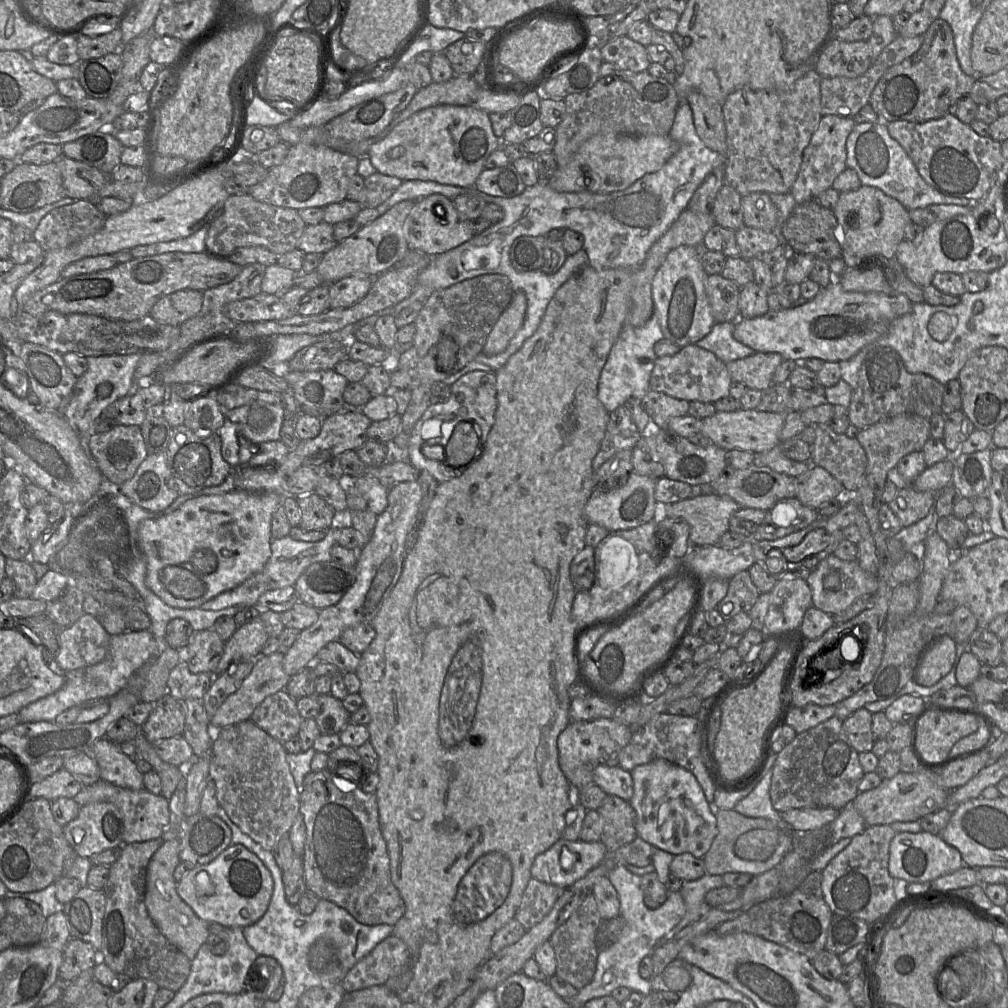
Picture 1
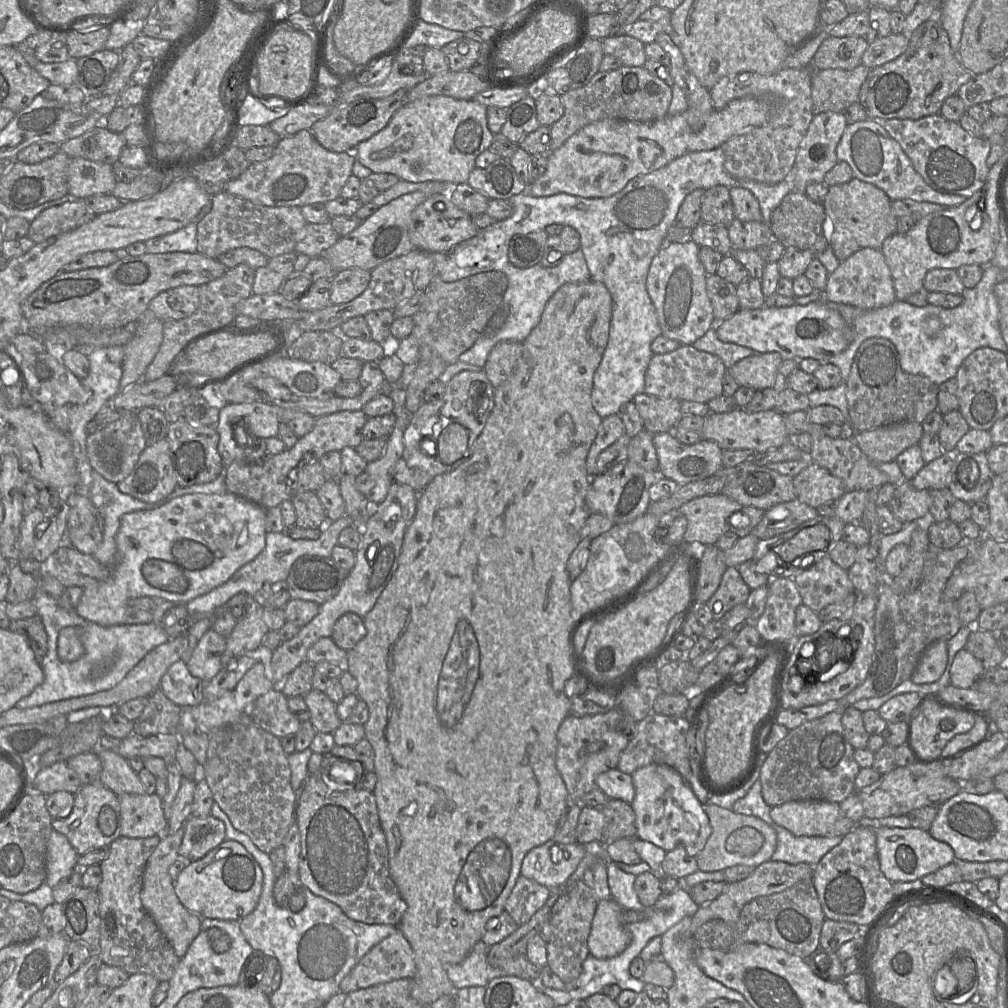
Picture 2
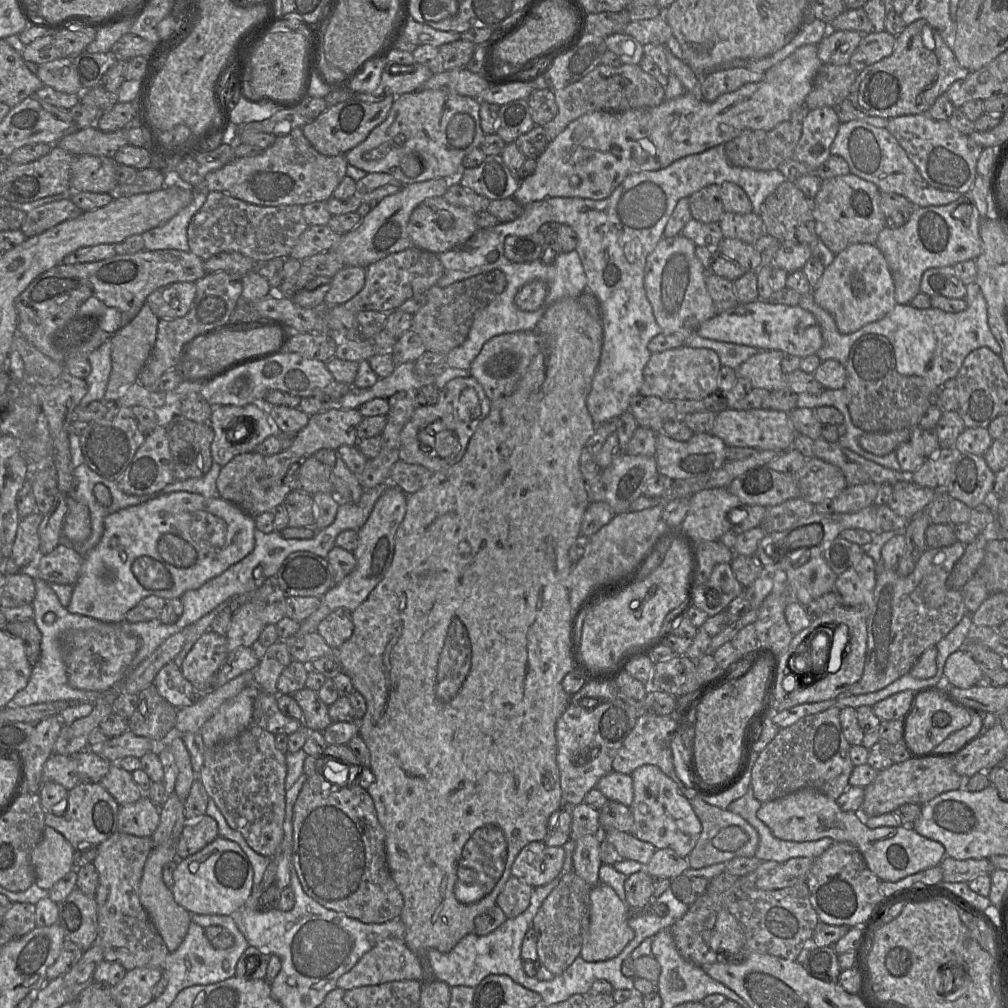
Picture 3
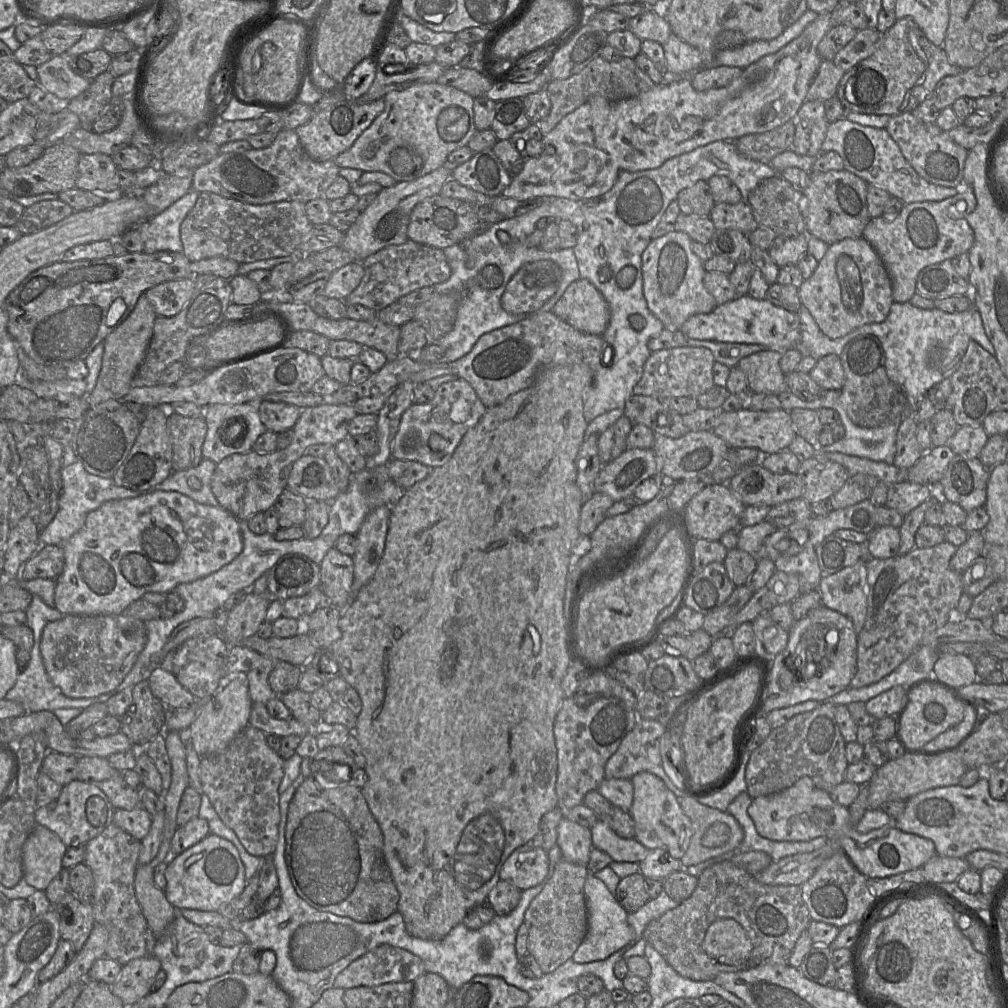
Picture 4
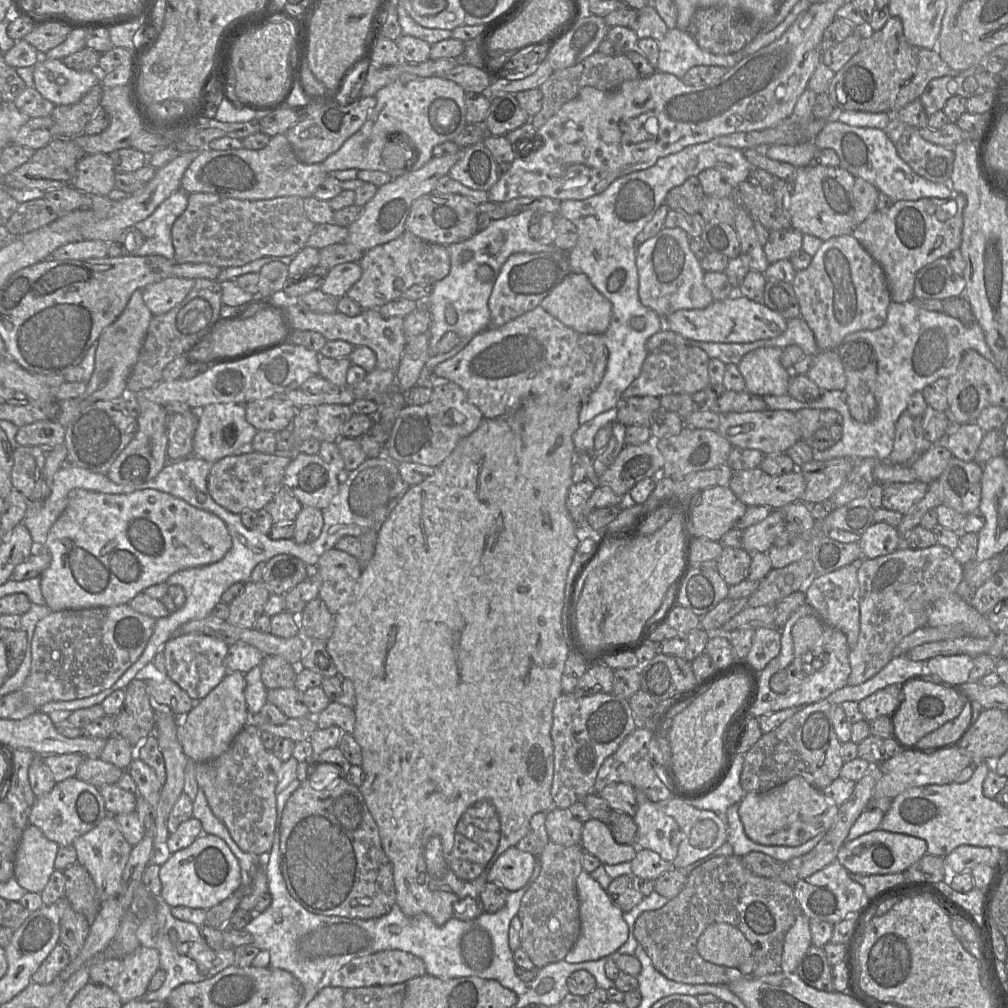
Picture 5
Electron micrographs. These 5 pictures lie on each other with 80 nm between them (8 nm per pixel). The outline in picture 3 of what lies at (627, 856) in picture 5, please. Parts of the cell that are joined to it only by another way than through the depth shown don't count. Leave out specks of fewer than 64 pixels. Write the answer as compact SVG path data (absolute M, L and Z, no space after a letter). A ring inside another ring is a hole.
M606 829L601 832L602 841L612 843L625 860L635 860L647 865L657 848L650 842L638 839L632 833L617 829Z

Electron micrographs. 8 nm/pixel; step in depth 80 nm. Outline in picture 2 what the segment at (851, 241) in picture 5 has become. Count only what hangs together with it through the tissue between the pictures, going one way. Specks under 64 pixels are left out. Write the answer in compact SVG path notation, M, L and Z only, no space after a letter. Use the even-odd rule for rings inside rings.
M862 248L840 262L837 269L829 274L821 293L828 303L851 305L863 310L886 307L896 300L890 268L881 249L875 248Z

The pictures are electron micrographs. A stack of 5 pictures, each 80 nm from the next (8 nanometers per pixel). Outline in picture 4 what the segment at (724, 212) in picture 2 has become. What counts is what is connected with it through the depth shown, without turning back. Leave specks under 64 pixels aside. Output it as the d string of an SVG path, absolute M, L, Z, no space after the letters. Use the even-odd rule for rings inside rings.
M699 180L694 185L681 190L675 200L681 213L707 216L715 205L707 181Z

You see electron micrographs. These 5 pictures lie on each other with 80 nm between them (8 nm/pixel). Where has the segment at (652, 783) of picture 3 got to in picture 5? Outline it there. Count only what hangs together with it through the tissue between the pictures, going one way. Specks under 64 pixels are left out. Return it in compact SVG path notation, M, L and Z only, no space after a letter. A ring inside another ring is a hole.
M636 790L635 794L638 804L633 817L637 825L635 845L674 861L683 838L678 823L661 809L659 802L650 800L643 791Z

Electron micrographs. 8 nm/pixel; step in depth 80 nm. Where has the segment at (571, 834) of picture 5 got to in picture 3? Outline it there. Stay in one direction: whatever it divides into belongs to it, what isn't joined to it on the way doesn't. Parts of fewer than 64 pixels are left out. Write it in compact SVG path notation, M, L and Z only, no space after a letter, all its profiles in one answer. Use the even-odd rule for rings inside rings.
M587 834L571 841L574 871L591 887L600 883L599 869L601 835Z

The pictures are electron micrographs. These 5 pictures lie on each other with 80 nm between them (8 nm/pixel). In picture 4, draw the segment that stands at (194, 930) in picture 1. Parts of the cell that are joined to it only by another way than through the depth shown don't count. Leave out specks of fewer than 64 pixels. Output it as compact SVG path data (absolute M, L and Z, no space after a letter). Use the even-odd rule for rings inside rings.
M163 839L157 855L150 863L139 865L134 887L137 900L145 919L157 938L161 938L175 917L175 909L166 898L165 892L154 882L155 867L169 855L171 840Z

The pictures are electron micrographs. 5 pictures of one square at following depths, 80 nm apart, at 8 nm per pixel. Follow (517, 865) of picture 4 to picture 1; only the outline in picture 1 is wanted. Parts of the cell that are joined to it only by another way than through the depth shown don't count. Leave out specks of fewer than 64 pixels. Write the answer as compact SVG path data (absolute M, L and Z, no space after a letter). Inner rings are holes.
M560 838L548 850L536 856L532 878L566 888L601 864L609 855L601 841L571 841Z

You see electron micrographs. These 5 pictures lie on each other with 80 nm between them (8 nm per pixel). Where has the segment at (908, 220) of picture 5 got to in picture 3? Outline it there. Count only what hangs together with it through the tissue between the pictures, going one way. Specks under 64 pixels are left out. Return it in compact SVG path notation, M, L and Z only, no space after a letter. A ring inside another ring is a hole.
M997 160L992 164L988 176L976 176L973 186L956 201L942 206L918 207L910 215L909 220L901 227L886 226L877 237L875 246L883 254L891 271L895 286L896 304L906 305L920 293L920 282L923 273L929 268L954 266L966 260L975 260L982 251L982 240L979 224L984 218L996 218L991 203L993 173Z

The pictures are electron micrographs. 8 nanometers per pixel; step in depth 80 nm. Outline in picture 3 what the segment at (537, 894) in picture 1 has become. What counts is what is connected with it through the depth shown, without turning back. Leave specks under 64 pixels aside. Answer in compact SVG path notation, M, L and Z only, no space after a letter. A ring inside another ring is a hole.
M511 876L496 899L498 906L510 918L523 913L529 906L534 887Z

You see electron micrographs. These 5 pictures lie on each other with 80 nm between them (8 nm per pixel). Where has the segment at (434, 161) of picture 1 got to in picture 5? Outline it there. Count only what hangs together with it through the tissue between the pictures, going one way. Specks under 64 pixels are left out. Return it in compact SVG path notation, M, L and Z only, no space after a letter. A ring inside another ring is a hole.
M442 77L415 78L394 81L376 94L376 105L362 127L322 163L330 174L337 170L375 170L388 173L392 178L417 170L433 157L433 148L452 141L467 125L465 91L457 83ZM391 134L406 135L413 143L411 161L402 169L390 169L382 161L382 150Z

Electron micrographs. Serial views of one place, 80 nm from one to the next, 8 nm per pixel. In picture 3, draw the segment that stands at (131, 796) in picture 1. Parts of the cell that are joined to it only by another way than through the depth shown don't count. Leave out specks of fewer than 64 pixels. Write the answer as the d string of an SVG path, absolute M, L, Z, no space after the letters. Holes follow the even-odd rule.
M147 796L133 803L120 804L118 831L138 837L151 837L160 822L160 808Z

